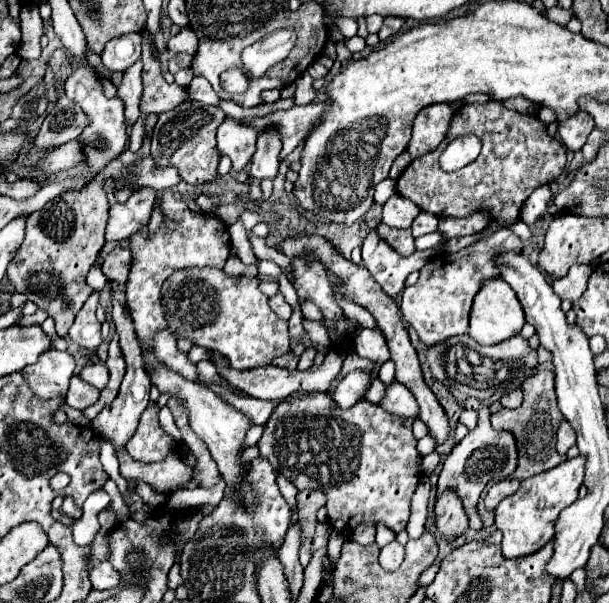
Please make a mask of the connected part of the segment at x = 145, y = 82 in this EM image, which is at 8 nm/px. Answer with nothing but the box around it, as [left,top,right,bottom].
[140,40,188,114]

